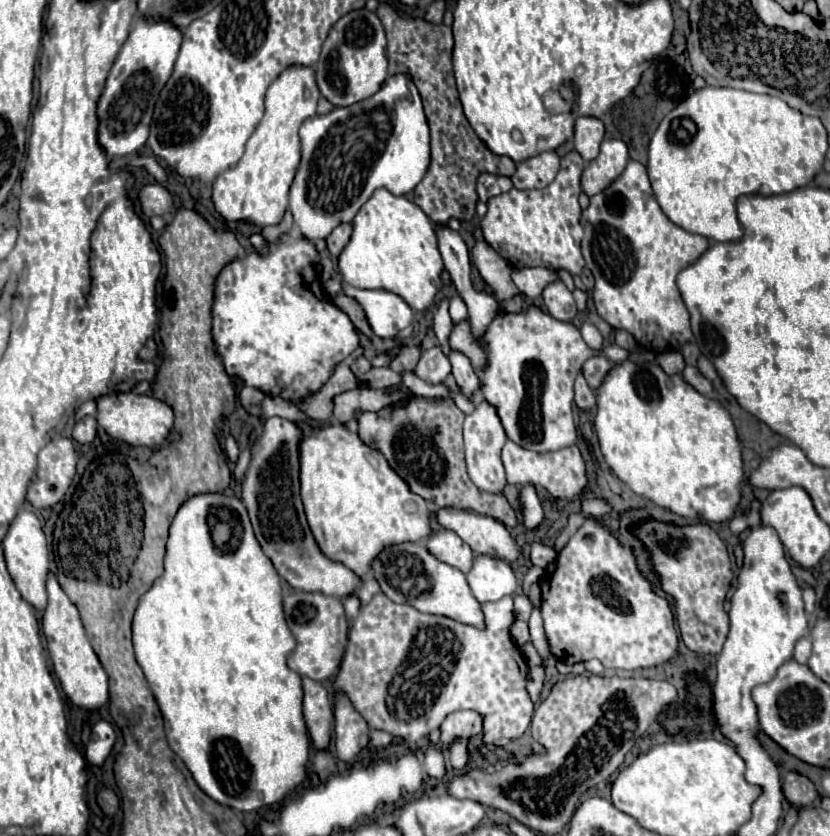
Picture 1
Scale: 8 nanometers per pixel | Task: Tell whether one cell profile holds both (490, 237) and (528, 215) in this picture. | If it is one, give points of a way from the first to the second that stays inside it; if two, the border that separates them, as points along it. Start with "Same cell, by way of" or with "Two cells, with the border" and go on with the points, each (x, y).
Same cell, by way of (522, 227), (529, 222)

